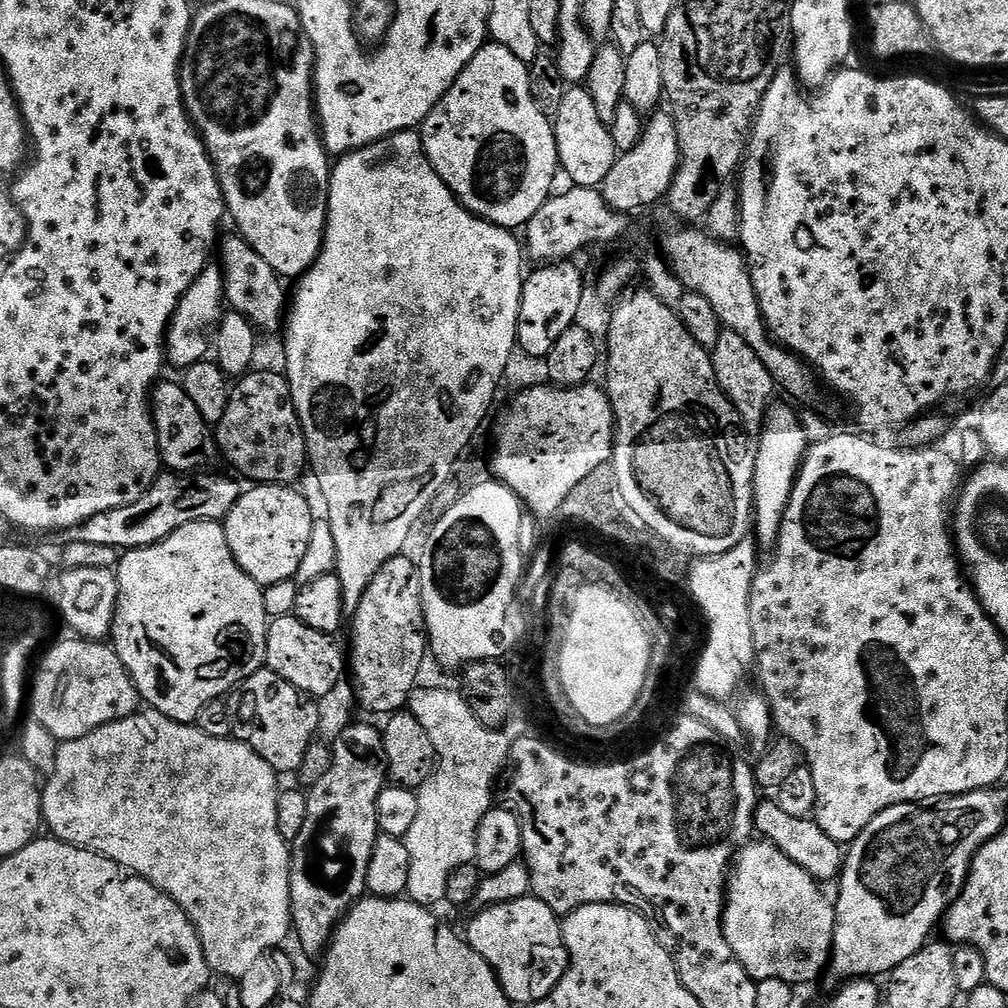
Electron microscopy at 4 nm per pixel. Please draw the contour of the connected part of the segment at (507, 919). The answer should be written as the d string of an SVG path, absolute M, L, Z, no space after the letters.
M529 894L517 900L481 907L468 924L468 944L486 958L494 970L502 990L513 1005L534 1006L549 996L562 982L568 969L568 951L564 945L564 929L561 917L557 916L546 902Z

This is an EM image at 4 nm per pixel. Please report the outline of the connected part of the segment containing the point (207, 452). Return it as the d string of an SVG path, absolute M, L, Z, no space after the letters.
M165 379L157 383L152 390L150 403L152 406L152 421L156 423L156 437L160 447L160 458L163 467L169 472L179 472L181 474L196 474L201 470L208 470L215 460L221 459L220 447L216 444L215 435L210 434L210 425L198 414L190 394L186 394L183 383Z

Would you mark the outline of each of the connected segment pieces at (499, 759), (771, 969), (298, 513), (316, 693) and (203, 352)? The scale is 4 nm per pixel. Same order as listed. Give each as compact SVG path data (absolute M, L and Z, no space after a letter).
M417 686L412 689L412 697L408 699L406 708L426 728L430 741L436 747L438 757L435 772L416 792L418 814L414 817L414 826L410 826L410 830L402 837L410 856L410 874L406 896L416 904L443 905L450 876L459 867L475 861L478 822L482 822L482 818L488 813L489 808L493 807L492 783L495 782L500 767L504 763L506 765L509 763L514 740L513 737L508 737L504 730L483 725L475 717L474 710L459 691L456 693L451 692L448 688Z
M763 838L745 844L736 853L724 897L724 937L752 980L759 982L766 978L778 978L799 986L810 983L823 968L825 971L829 967L836 910L833 901L824 897L822 889L802 866L796 865Z
M257 484L249 489L249 492L248 489L241 491L234 510L222 521L230 554L234 554L238 566L258 585L295 580L298 566L306 558L306 546L310 546L314 519L307 498L286 484Z
M295 614L277 616L269 623L266 638L267 671L278 674L290 686L309 698L319 698L333 690L346 676L346 652L336 645L336 636L327 636L318 630L310 630Z
M209 264L191 284L190 290L179 300L179 306L168 326L165 355L169 365L173 365L177 370L183 370L205 359L210 352L211 334L220 325L225 312L223 271L217 265Z

